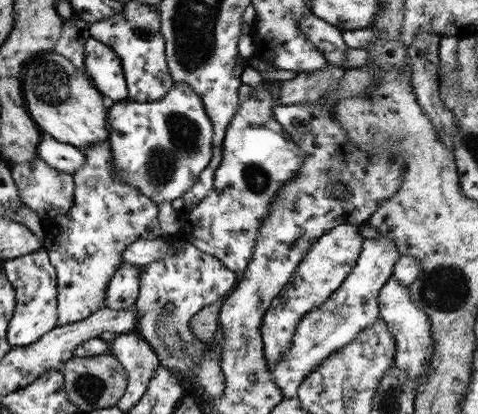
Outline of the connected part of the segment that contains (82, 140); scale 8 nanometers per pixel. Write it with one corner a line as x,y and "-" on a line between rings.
41,50
26,61
22,82
30,114
45,133
80,149
108,141
111,135
105,99
91,79
66,56

